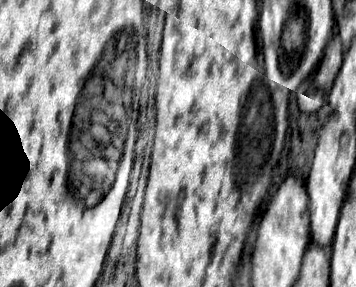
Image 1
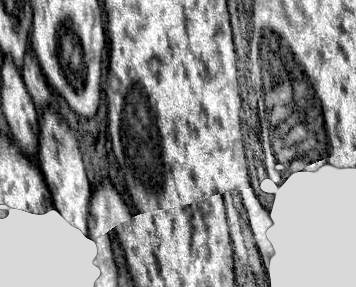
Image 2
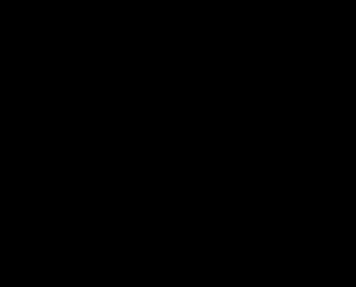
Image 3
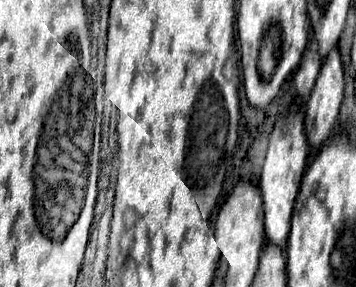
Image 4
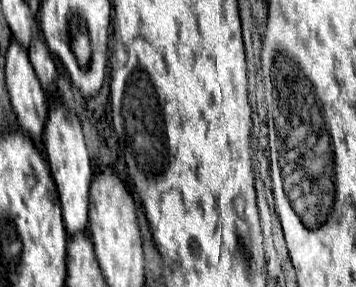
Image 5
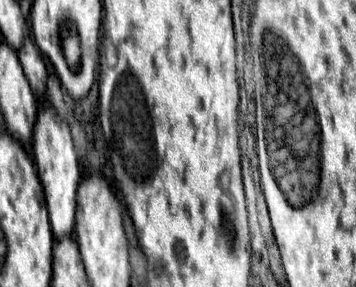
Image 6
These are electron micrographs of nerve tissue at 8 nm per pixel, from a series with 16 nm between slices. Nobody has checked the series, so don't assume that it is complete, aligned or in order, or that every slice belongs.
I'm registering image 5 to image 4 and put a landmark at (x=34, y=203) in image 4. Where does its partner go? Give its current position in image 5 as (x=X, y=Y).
(x=334, y=190)

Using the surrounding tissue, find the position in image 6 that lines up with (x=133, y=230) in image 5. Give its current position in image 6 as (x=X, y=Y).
(x=120, y=233)

